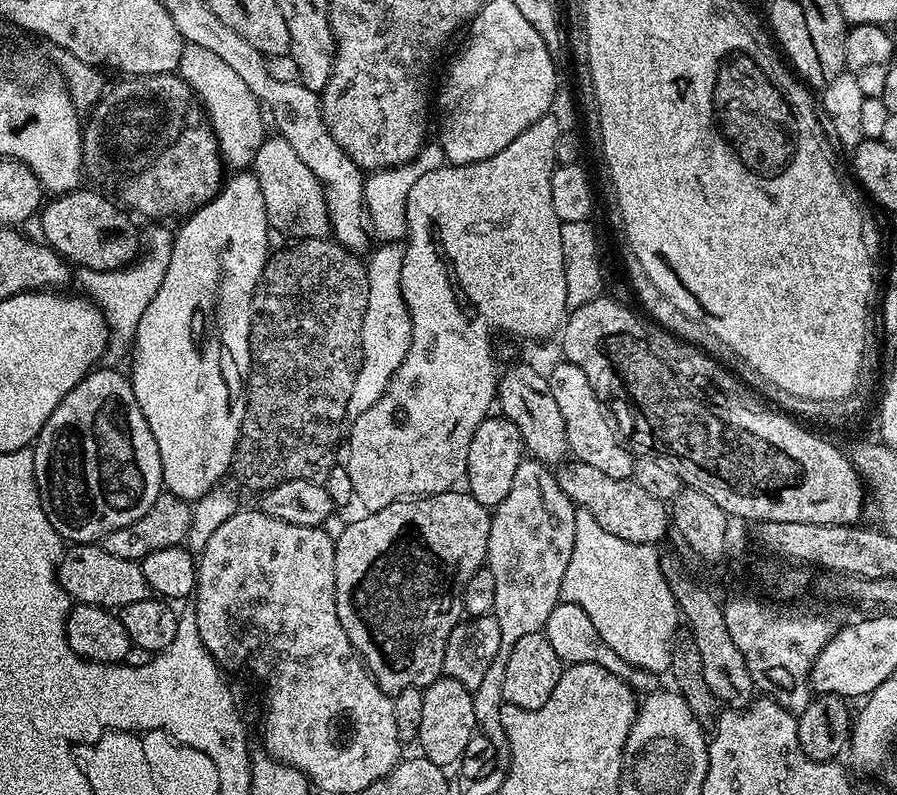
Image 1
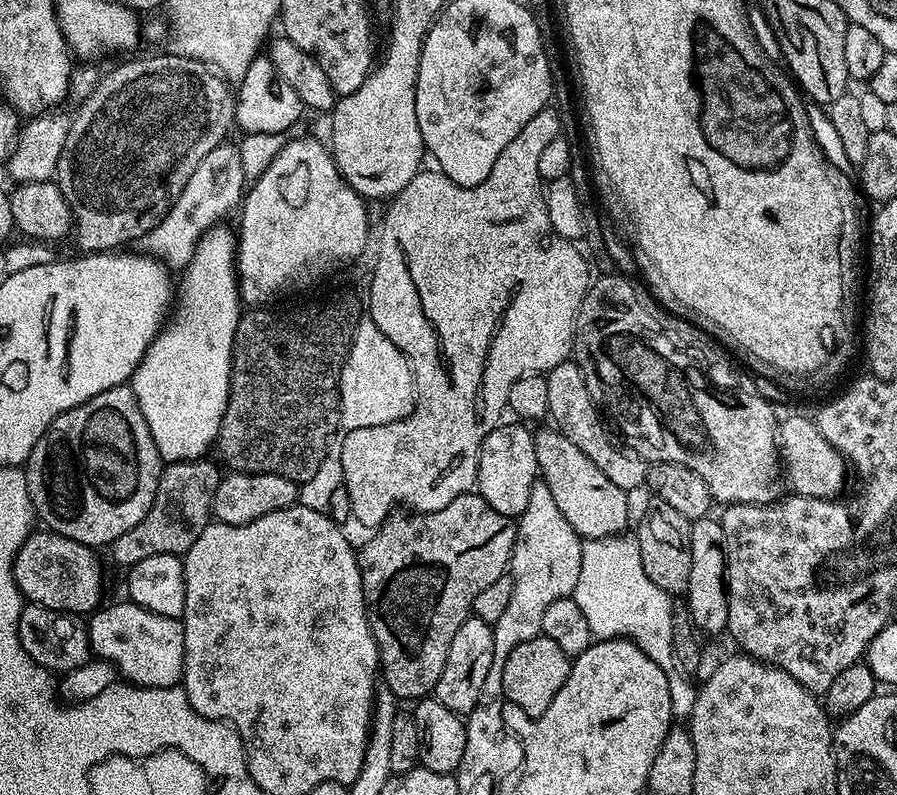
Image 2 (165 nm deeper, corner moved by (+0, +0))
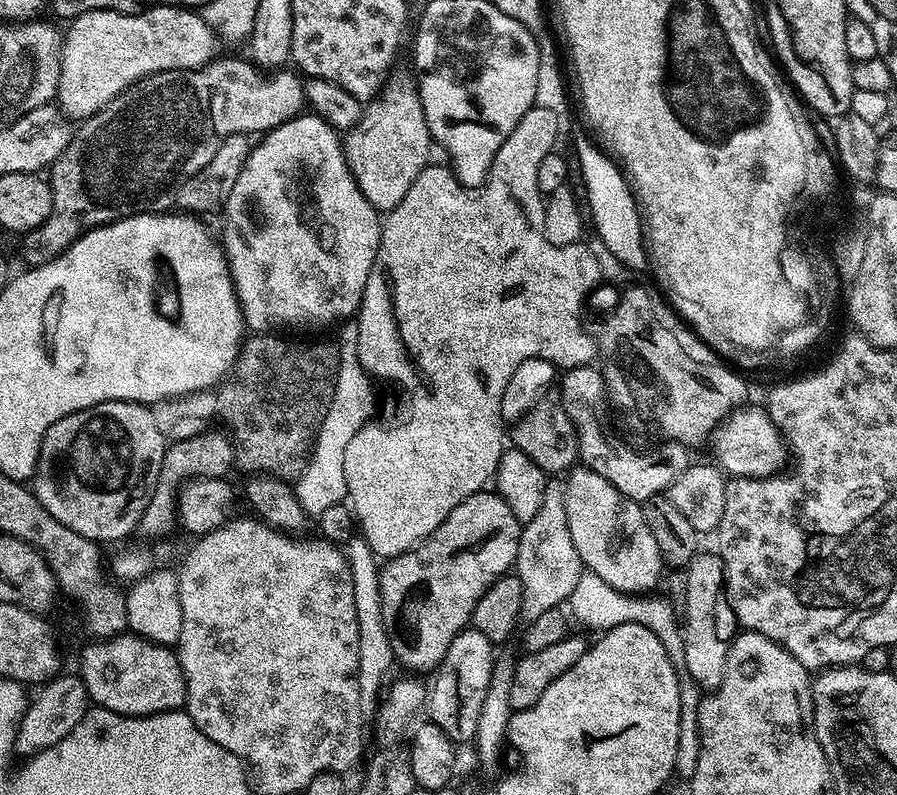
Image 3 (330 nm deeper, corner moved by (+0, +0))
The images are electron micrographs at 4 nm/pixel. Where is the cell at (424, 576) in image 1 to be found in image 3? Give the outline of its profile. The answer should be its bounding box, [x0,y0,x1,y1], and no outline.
[378,490,521,670]

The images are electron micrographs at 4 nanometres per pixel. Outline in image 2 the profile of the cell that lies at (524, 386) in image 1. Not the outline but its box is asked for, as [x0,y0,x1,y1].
[534,428,629,540]

